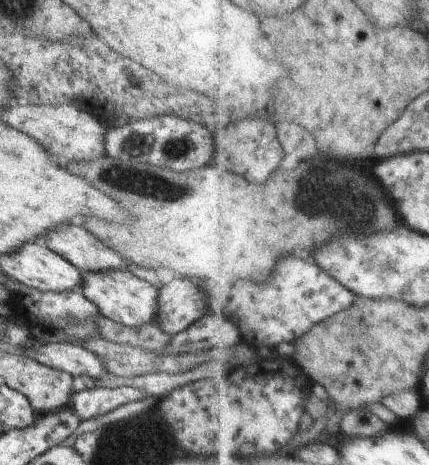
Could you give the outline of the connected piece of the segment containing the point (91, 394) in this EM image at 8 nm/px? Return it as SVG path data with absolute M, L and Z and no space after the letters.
M90 383L76 385L70 405L79 421L93 420L128 402L139 401L147 392L137 388L95 388Z

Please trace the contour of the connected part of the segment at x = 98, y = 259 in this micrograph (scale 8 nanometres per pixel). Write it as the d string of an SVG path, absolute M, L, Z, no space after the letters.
M67 226L63 232L49 232L45 240L41 238L41 244L69 262L81 275L123 271L131 264L116 251L105 248L101 240L79 226Z

